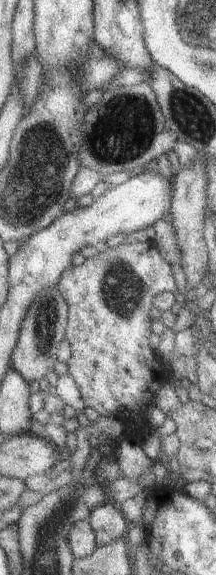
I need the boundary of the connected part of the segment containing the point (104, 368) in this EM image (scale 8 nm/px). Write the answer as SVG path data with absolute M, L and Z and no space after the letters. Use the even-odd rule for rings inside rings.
M153 240L123 243L114 248L102 245L99 254L84 260L82 266L69 265L57 281L57 289L67 305L65 339L70 343L72 356L66 363L68 375L77 385L85 407L94 409L100 416L114 416L126 408L136 412L156 397L158 390L170 382L172 373L149 344L151 334L150 309L154 298L165 291L177 292L170 264L160 256Z

